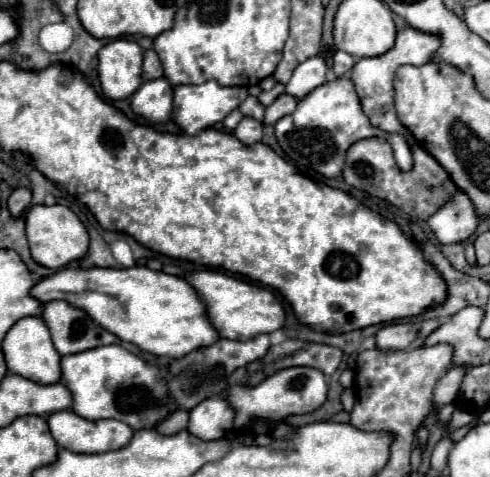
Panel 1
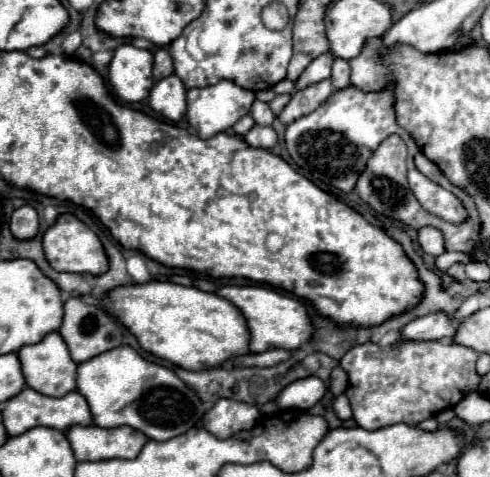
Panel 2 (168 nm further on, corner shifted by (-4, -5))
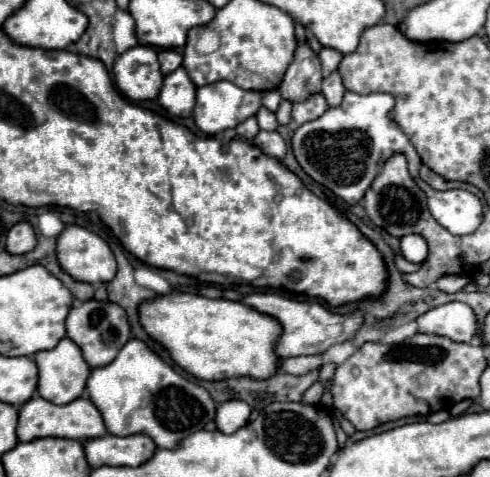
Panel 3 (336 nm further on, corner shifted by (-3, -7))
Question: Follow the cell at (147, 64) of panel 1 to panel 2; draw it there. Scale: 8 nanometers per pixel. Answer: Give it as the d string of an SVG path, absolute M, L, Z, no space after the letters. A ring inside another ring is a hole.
M161 47L155 51L155 67L153 67L153 77L159 81L161 77L173 75L173 57L167 47Z

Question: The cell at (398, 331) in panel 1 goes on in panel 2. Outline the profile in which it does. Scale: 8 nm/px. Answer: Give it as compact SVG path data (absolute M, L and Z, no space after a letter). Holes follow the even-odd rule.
M443 311L429 313L425 317L413 319L409 325L403 327L403 339L407 341L439 341L439 339L453 339L457 333L457 323Z

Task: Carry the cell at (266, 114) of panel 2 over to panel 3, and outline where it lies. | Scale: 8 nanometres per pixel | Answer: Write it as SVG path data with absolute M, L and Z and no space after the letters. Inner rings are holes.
M260 107L260 111L256 113L256 121L258 121L260 129L264 129L264 131L276 131L276 127L278 127L274 113L268 111L266 107Z

